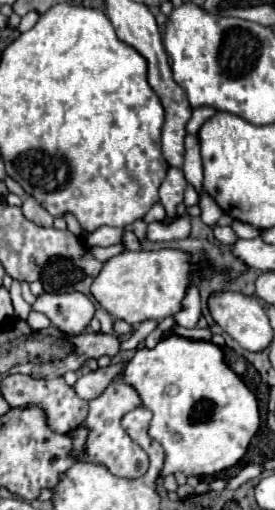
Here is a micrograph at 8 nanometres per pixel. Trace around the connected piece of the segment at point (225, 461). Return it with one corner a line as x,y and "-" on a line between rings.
167,336
153,350
139,348
127,362
125,382
139,392
143,406
153,412
149,436
165,450
161,476
175,472
205,476
231,468
243,458
259,428
253,392
225,364
221,348
213,342

